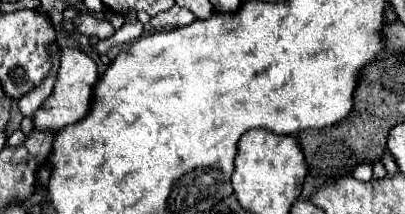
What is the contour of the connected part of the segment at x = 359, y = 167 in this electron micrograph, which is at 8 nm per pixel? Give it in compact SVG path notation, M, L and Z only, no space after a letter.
M360 162L360 164L356 164L352 176L354 176L356 180L364 180L364 182L368 182L368 180L372 180L372 166L370 166L368 162Z

